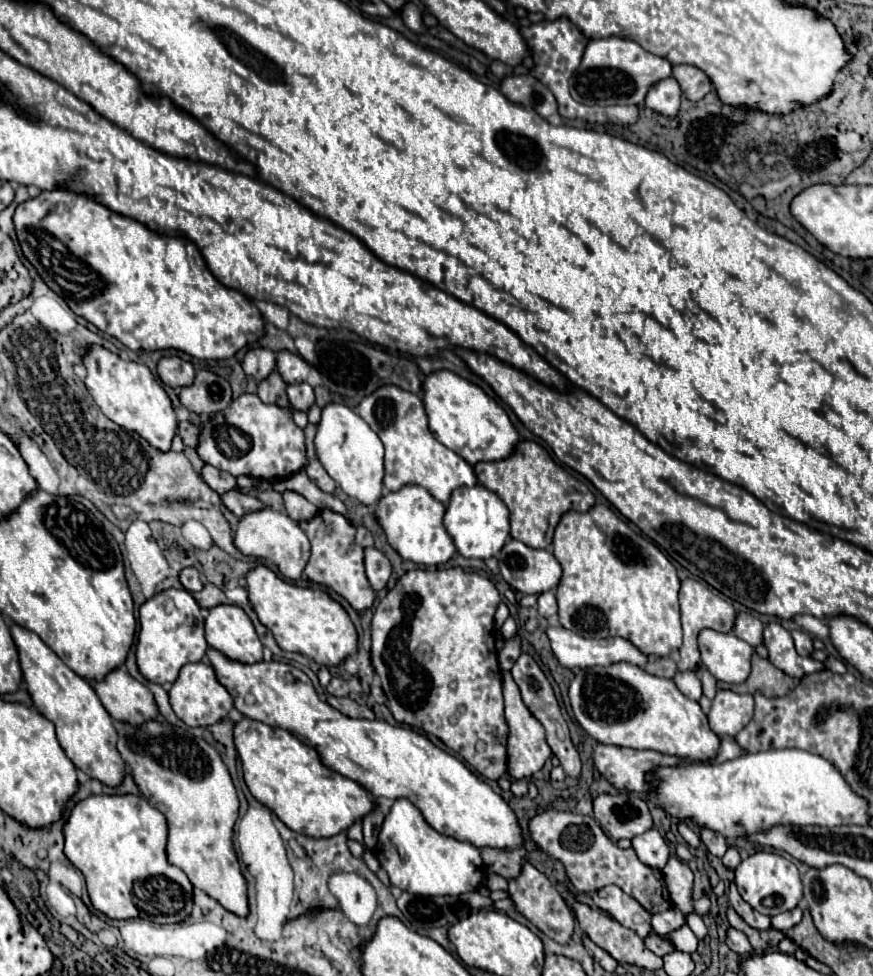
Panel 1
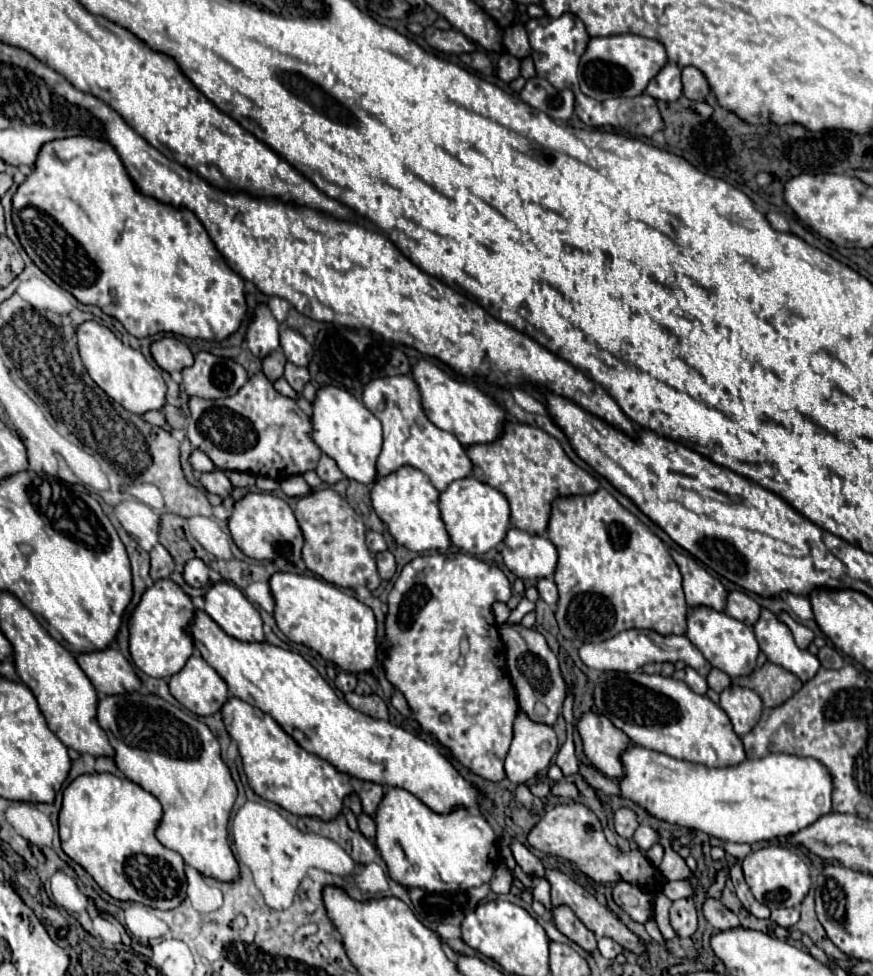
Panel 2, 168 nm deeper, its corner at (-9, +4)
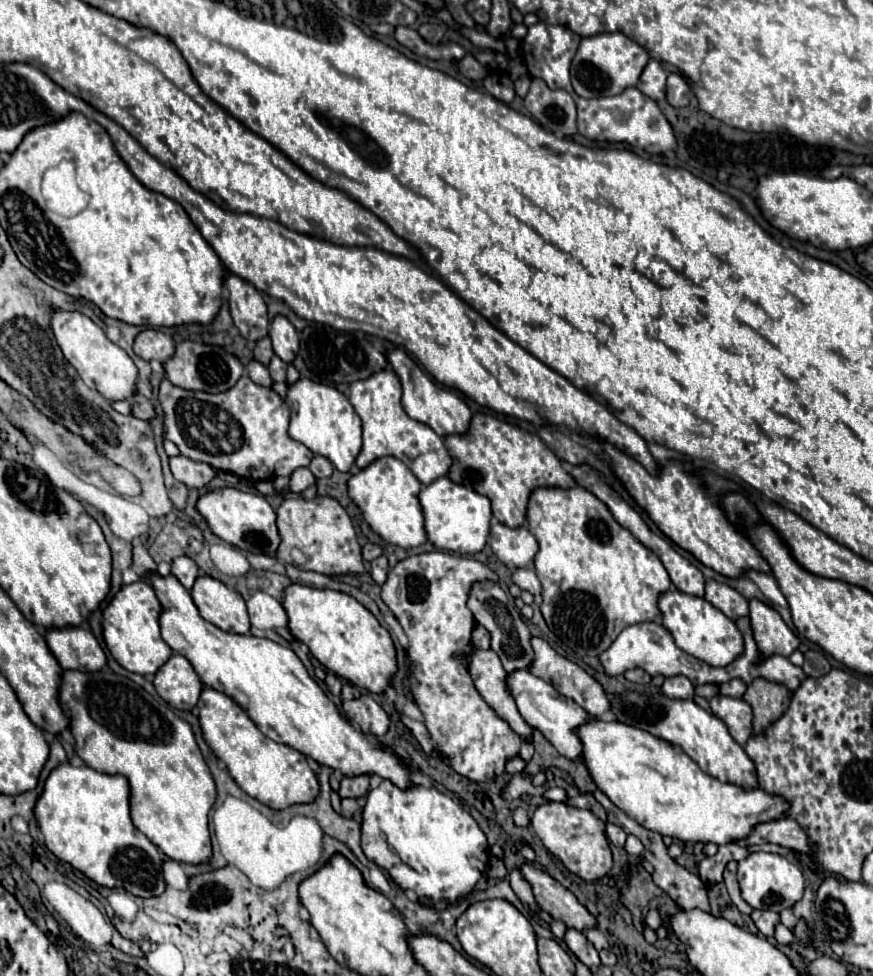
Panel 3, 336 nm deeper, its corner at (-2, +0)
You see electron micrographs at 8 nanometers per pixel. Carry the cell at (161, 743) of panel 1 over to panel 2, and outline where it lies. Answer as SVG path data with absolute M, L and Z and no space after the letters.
M144 691L104 697L98 703L98 723L110 737L118 769L162 803L164 817L158 827L158 841L180 853L186 865L204 877L236 881L240 867L230 849L228 821L238 789L210 729L180 707Z

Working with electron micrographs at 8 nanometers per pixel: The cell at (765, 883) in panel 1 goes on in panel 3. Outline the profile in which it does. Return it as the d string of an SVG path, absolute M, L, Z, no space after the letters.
M765 851L751 853L747 859L739 861L737 879L739 879L743 899L753 909L771 909L777 913L783 909L791 909L803 897L803 887L805 887L803 873L795 863L791 863L781 855L765 853Z

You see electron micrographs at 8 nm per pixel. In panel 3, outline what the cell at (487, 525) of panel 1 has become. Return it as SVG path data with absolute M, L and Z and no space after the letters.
M439 477L419 491L419 503L425 517L427 539L437 549L471 555L485 547L491 521L491 503L487 497L465 489L463 485L455 485L453 481L449 481L449 477Z

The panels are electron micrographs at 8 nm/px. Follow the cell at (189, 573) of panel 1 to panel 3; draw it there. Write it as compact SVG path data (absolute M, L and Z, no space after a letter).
M181 555L177 559L173 559L173 565L171 565L171 573L181 581L181 585L185 589L191 589L191 585L195 583L195 579L199 577L199 569L195 565L195 561L187 555Z

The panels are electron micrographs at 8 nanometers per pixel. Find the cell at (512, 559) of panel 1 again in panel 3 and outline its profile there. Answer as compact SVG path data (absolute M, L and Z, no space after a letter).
M495 519L491 523L489 545L491 545L493 553L509 569L517 569L519 565L531 565L535 553L539 551L537 539L529 533L529 529L525 525L507 527L505 523L499 523Z

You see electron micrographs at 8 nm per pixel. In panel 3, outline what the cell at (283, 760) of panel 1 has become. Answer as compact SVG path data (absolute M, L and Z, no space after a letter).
M203 685L197 707L205 743L227 765L229 775L247 795L271 809L285 809L299 801L311 801L311 797L319 793L319 781L315 781L315 773L307 765L305 755L263 735L247 713L225 693Z

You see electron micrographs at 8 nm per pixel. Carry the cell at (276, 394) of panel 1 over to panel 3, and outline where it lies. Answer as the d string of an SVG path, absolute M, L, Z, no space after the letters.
M269 337L259 339L259 341L257 341L257 345L255 345L255 359L257 359L259 363L263 363L263 365L269 365L271 357L273 357L271 339L269 339Z

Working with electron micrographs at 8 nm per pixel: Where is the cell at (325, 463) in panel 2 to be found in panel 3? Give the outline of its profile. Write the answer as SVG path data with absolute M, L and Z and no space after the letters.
M315 455L309 463L309 469L311 473L317 477L317 479L323 479L323 477L329 477L333 473L333 463L327 459L327 457L321 457L321 455Z

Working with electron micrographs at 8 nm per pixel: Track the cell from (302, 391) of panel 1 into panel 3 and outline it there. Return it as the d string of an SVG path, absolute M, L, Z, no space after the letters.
M273 355L271 357L271 363L269 363L269 373L271 373L271 379L273 381L279 381L279 383L283 383L285 381L285 369L287 369L287 363L285 361L281 361L277 355Z

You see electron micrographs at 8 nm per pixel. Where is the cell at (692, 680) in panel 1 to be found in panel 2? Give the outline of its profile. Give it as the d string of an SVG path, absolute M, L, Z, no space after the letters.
M686 667L684 671L676 671L676 673L674 673L674 677L676 677L676 679L680 679L680 681L684 681L684 683L694 691L694 693L706 695L706 691L708 691L706 679L704 679L702 675L698 675L692 667Z

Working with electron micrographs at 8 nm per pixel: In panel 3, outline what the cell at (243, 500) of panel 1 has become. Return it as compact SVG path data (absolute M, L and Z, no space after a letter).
M177 455L177 457L169 457L169 467L171 473L177 481L185 483L187 487L205 487L215 475L217 471L201 461L193 461L185 455Z

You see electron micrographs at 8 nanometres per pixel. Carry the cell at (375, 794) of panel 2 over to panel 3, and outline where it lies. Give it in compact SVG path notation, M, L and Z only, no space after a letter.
M357 775L357 777L343 777L339 795L341 797L361 797L369 791L369 775Z

